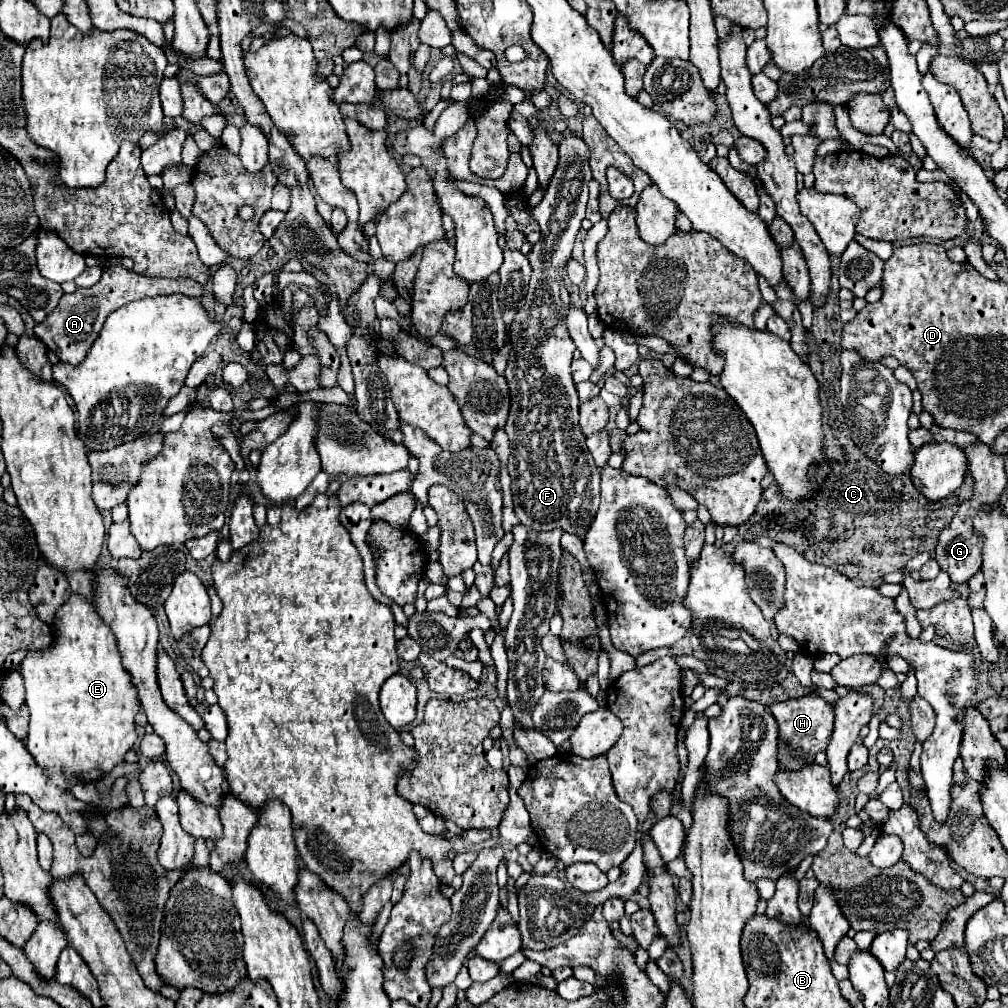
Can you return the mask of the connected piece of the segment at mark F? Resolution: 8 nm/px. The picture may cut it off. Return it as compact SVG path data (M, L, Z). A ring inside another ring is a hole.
M565 134L559 142L559 164L553 180L549 180L543 200L533 208L541 240L527 256L533 274L527 304L509 330L513 352L505 370L511 392L511 412L505 424L511 440L507 470L513 480L515 516L523 526L533 530L563 528L581 538L599 508L601 470L593 466L593 458L585 450L585 434L579 428L579 398L569 368L575 346L569 330L565 330L565 310L569 310L571 298L563 276L581 220L585 218L589 180L589 148L585 140L577 134Z

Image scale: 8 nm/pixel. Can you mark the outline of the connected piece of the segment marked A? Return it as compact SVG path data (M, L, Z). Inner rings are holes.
M109 266L103 278L95 286L77 288L73 294L63 294L57 308L43 322L35 324L35 336L41 338L47 344L47 348L59 356L61 362L79 366L85 360L89 348L93 346L97 334L101 332L105 318L117 308L139 298L175 294L175 292L187 294L191 298L201 298L203 290L205 288L199 282L193 282L191 278L149 278L133 270L125 270L123 266Z

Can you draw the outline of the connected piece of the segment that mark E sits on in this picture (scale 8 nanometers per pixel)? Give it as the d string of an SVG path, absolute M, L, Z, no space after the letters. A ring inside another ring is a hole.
M77 592L57 610L53 620L53 642L47 650L27 648L27 656L21 662L21 676L27 688L27 708L31 714L27 750L35 756L39 764L47 770L51 784L61 788L71 788L73 782L81 782L77 776L83 776L85 782L105 776L111 772L115 764L123 762L123 754L131 750L137 740L135 732L135 714L139 712L137 688L133 686L131 674L121 666L121 654L117 650L117 638L113 638L113 630L101 622L93 602Z

